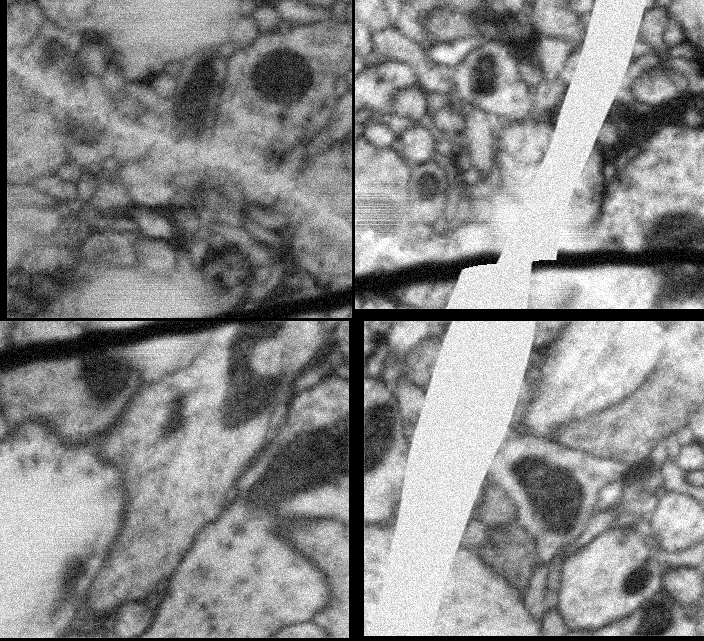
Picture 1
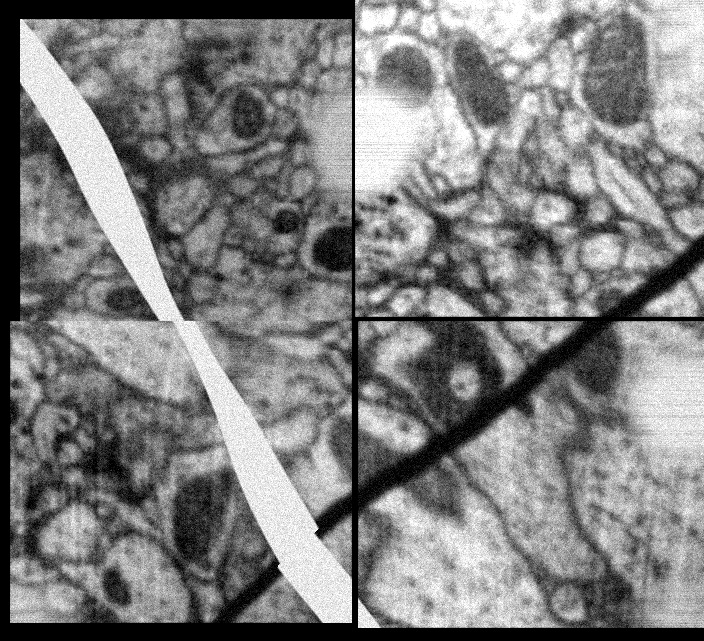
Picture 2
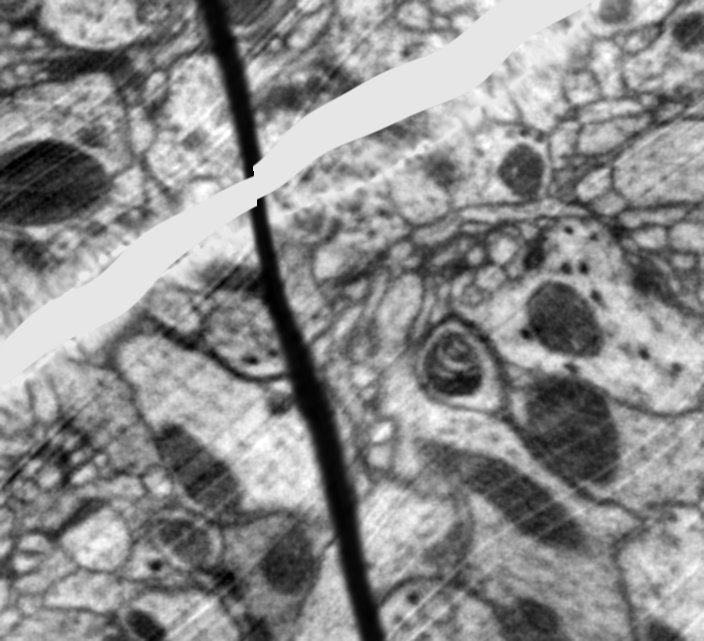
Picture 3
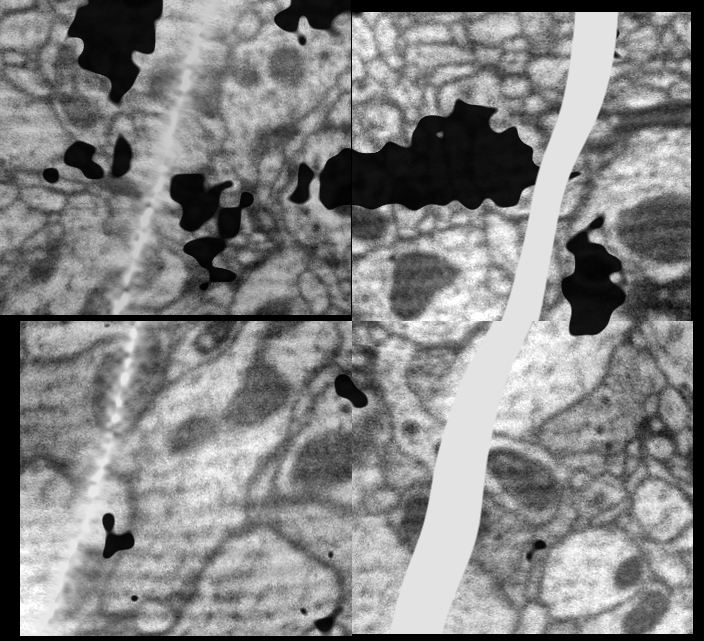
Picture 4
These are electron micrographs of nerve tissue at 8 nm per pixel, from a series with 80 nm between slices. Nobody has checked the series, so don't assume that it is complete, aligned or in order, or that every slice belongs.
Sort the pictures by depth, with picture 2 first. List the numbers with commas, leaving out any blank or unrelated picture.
2, 1, 4, 3

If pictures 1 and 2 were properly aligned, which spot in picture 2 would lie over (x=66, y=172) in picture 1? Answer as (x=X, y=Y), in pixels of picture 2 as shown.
(x=655, y=153)

